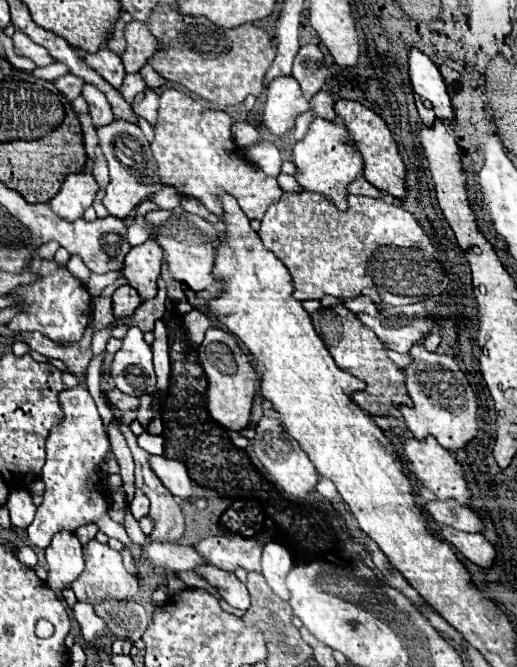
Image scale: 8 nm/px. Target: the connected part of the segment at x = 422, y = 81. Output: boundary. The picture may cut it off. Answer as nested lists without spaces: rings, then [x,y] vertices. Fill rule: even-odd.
[[[409,46],[409,80],[415,94],[415,106],[425,126],[431,126],[435,118],[453,120],[451,100],[447,86],[437,66],[415,46]]]

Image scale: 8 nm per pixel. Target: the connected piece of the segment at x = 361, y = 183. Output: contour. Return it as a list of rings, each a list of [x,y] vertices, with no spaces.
[[[363,176],[355,178],[351,184],[349,184],[349,194],[361,194],[361,196],[371,196],[371,198],[381,198],[383,192],[377,190],[375,186],[371,186]]]

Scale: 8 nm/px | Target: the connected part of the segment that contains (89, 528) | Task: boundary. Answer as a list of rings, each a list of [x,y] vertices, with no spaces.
[[[87,524],[87,526],[81,526],[77,532],[75,532],[75,536],[79,538],[79,542],[85,546],[89,540],[93,540],[95,538],[95,534],[97,534],[99,530],[97,530],[97,526],[95,524]]]

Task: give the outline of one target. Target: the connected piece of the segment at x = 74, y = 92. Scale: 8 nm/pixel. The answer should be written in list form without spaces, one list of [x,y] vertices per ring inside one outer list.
[[[65,74],[59,80],[55,80],[55,86],[57,86],[57,90],[61,94],[65,94],[67,100],[75,100],[79,96],[79,92],[81,92],[81,86],[83,86],[81,82],[83,80],[77,78],[77,76],[73,76],[73,74]]]

